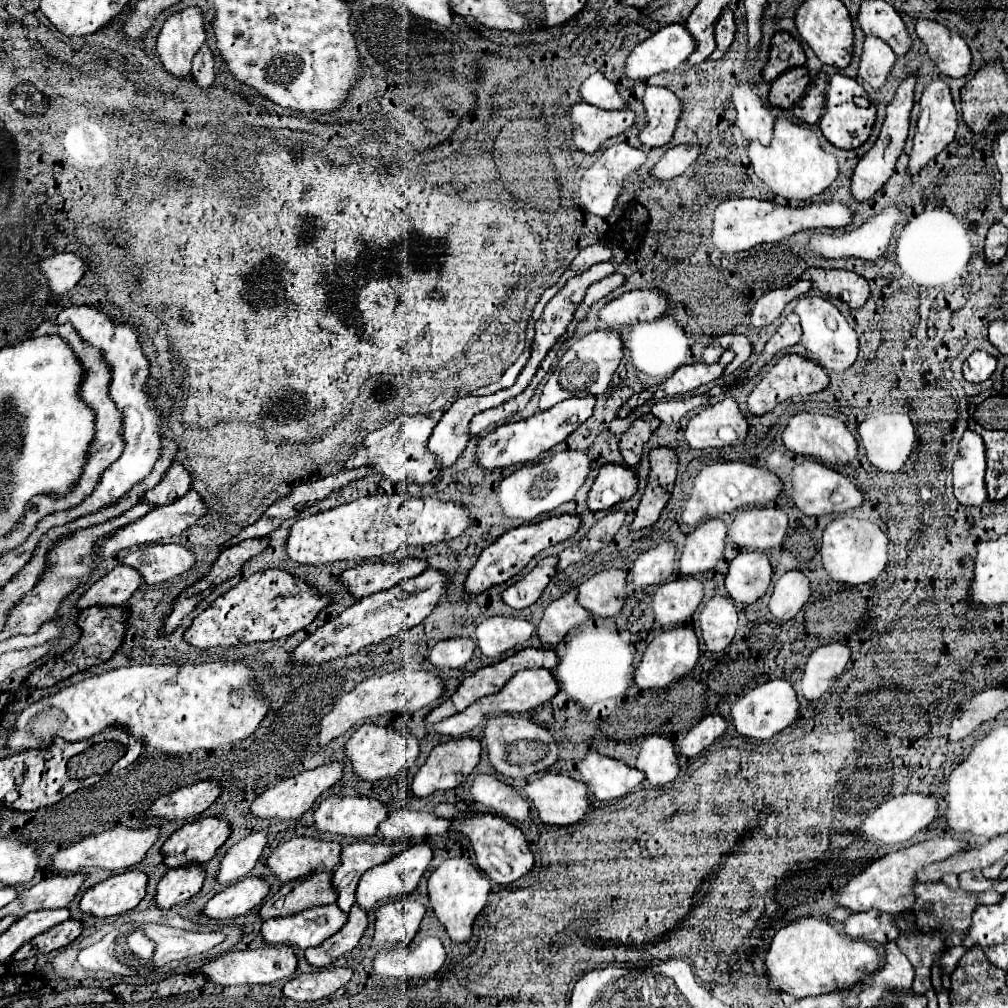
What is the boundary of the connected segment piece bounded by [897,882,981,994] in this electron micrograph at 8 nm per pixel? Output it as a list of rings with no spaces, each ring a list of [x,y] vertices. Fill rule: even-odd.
[[[943,882],[915,884],[915,896],[917,896],[917,900],[915,900],[913,908],[905,910],[897,920],[897,926],[901,930],[897,944],[907,954],[909,962],[915,968],[915,980],[913,980],[911,988],[919,994],[925,994],[927,990],[933,988],[931,986],[931,964],[933,964],[935,954],[943,952],[943,946],[951,948],[965,940],[965,934],[971,928],[971,916],[981,902],[979,902],[979,894],[967,892],[963,888],[949,888]],[[927,902],[933,904],[931,912],[923,912],[923,904],[927,904]],[[931,932],[937,932],[937,934],[931,934]]]

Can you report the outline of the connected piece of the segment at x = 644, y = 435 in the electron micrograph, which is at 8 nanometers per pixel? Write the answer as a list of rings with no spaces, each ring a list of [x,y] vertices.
[[[643,414],[627,428],[627,432],[623,432],[623,436],[621,436],[621,456],[623,456],[627,466],[635,466],[639,462],[643,444],[649,440],[649,436],[653,434],[653,430],[659,424],[661,422],[653,414]]]

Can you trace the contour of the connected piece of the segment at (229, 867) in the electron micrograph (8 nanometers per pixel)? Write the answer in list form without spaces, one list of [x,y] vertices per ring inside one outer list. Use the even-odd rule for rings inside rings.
[[[253,832],[251,836],[231,846],[219,864],[219,872],[215,878],[217,884],[227,886],[231,882],[245,878],[255,868],[265,844],[267,844],[265,832]]]

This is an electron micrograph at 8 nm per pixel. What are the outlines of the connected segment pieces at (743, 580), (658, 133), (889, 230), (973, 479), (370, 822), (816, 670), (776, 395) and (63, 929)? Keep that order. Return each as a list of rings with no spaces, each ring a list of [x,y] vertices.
[[[743,550],[729,564],[725,588],[735,602],[753,604],[761,598],[771,582],[771,564],[765,552]]]
[[[647,86],[643,94],[643,106],[647,124],[639,132],[639,142],[645,146],[665,146],[669,144],[675,124],[681,114],[681,102],[679,98],[661,86]]]
[[[891,204],[887,208],[883,208],[879,214],[871,216],[867,222],[863,222],[859,228],[851,230],[851,232],[841,232],[841,234],[813,234],[809,238],[809,250],[825,260],[837,260],[837,258],[861,258],[861,260],[877,260],[879,256],[885,254],[891,236],[895,232],[895,224],[899,222],[899,218],[905,212],[905,204]]]
[[[965,430],[959,454],[953,462],[955,498],[963,506],[979,506],[987,500],[985,488],[985,448],[977,432]]]
[[[331,796],[315,810],[315,826],[319,832],[367,838],[387,818],[387,808],[371,798],[339,798]]]
[[[827,644],[819,646],[807,660],[801,692],[807,700],[819,700],[835,678],[841,676],[849,662],[851,650],[845,644]]]
[[[787,354],[787,356],[779,358],[777,364],[771,366],[771,370],[763,376],[763,380],[751,390],[751,394],[747,398],[747,410],[751,416],[763,416],[769,410],[773,410],[779,402],[783,402],[791,396],[807,396],[807,394],[819,392],[819,390],[827,388],[827,384],[829,384],[829,376],[819,364],[815,364],[803,356]]]
[[[67,920],[63,924],[57,924],[55,928],[49,928],[47,932],[43,932],[43,936],[35,936],[35,940],[31,940],[31,944],[25,944],[23,948],[19,948],[19,952],[15,952],[15,956],[11,956],[11,960],[25,960],[31,956],[49,954],[53,950],[59,950],[59,948],[71,944],[79,934],[81,934],[81,924],[77,920]]]

